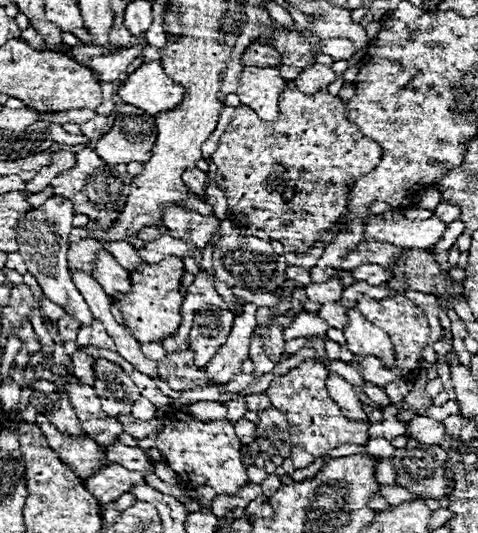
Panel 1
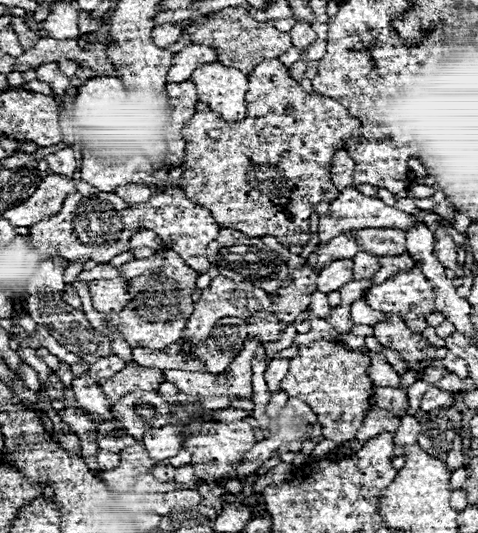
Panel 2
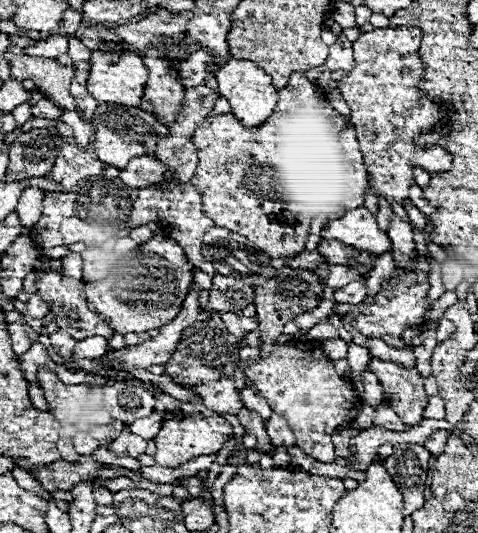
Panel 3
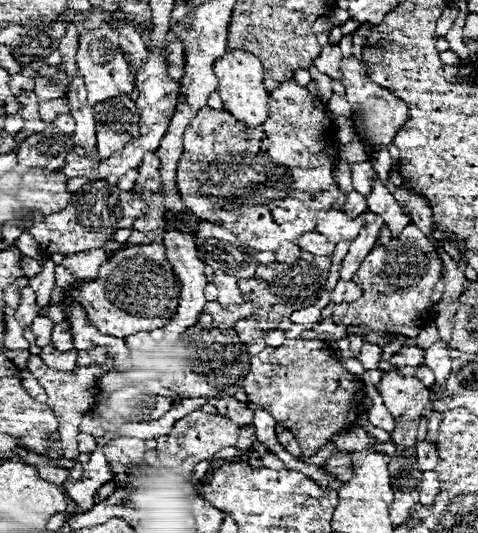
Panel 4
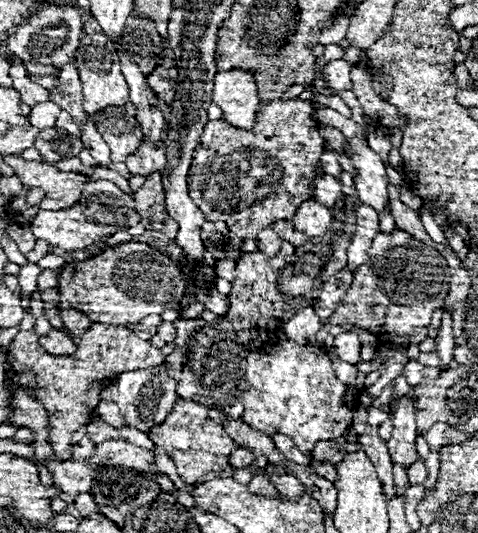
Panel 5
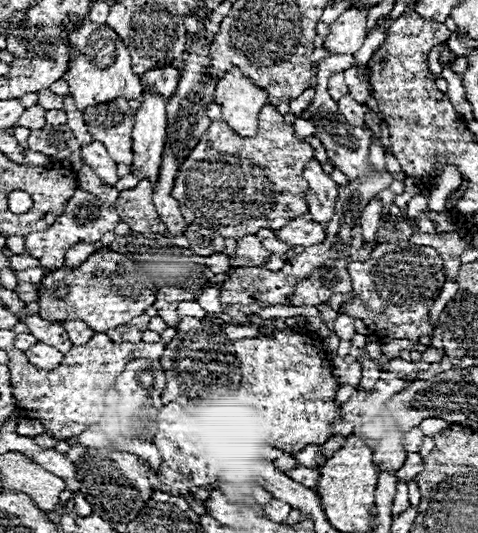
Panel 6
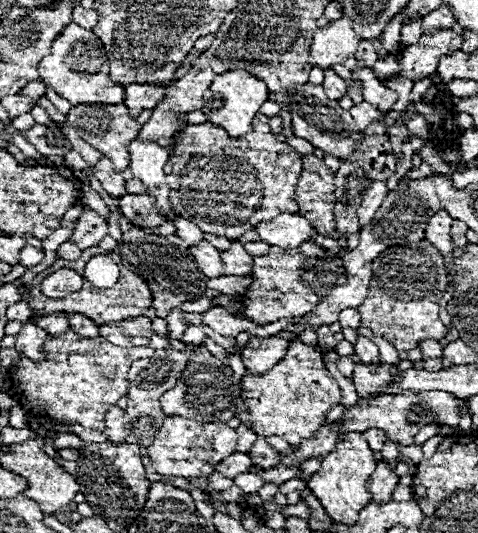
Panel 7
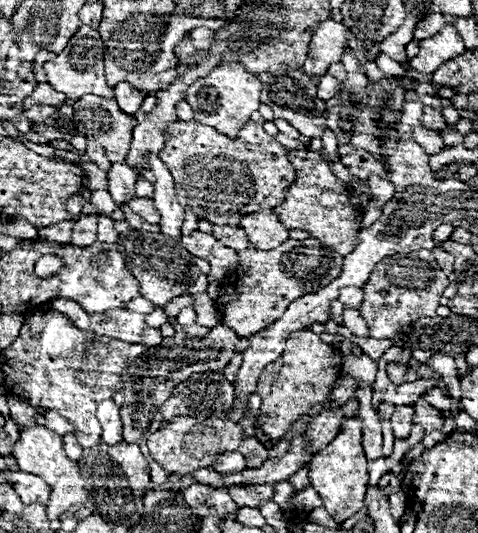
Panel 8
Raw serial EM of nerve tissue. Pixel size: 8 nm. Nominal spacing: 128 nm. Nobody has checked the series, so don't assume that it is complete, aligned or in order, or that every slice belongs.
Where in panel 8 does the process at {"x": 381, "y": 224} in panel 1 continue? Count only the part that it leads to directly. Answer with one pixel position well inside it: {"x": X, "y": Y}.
{"x": 263, "y": 232}

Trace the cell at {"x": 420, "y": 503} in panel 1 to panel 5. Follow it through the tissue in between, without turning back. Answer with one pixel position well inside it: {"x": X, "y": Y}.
{"x": 361, "y": 515}

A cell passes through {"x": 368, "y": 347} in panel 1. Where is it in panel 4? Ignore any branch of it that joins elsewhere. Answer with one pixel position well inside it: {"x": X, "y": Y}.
{"x": 405, "y": 397}

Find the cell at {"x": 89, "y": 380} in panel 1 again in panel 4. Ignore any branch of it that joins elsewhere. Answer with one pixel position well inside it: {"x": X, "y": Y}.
{"x": 180, "y": 248}

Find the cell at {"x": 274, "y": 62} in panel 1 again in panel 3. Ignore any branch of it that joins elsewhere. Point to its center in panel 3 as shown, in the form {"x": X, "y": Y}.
{"x": 193, "y": 70}

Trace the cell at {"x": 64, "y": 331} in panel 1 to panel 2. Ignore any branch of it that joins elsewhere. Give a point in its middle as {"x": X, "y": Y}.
{"x": 49, "y": 342}

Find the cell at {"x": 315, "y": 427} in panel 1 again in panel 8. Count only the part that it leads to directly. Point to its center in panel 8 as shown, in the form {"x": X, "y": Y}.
{"x": 304, "y": 374}

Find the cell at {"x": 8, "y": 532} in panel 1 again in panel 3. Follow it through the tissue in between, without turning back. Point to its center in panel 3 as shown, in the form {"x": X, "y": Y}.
{"x": 1, "y": 500}

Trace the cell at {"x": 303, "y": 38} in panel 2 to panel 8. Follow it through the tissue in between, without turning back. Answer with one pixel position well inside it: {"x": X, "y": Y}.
{"x": 329, "y": 87}

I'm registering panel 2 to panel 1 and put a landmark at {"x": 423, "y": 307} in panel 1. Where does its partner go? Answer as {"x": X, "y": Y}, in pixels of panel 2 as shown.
{"x": 431, "y": 277}

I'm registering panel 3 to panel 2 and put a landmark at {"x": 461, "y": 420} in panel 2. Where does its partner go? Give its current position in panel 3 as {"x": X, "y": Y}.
{"x": 434, "y": 453}

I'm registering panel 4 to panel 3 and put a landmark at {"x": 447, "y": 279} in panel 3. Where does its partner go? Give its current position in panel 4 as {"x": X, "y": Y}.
{"x": 446, "y": 271}

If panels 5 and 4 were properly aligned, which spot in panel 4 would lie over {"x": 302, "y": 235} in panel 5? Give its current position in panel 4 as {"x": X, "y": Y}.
{"x": 309, "y": 243}

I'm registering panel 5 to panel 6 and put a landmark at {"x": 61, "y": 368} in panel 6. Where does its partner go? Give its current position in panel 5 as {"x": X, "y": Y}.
{"x": 64, "y": 355}

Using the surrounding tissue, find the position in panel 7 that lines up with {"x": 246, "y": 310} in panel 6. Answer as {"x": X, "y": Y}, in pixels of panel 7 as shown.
{"x": 250, "y": 319}

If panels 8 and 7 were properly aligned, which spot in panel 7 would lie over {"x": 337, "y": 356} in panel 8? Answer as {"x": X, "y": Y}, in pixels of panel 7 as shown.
{"x": 341, "y": 365}

